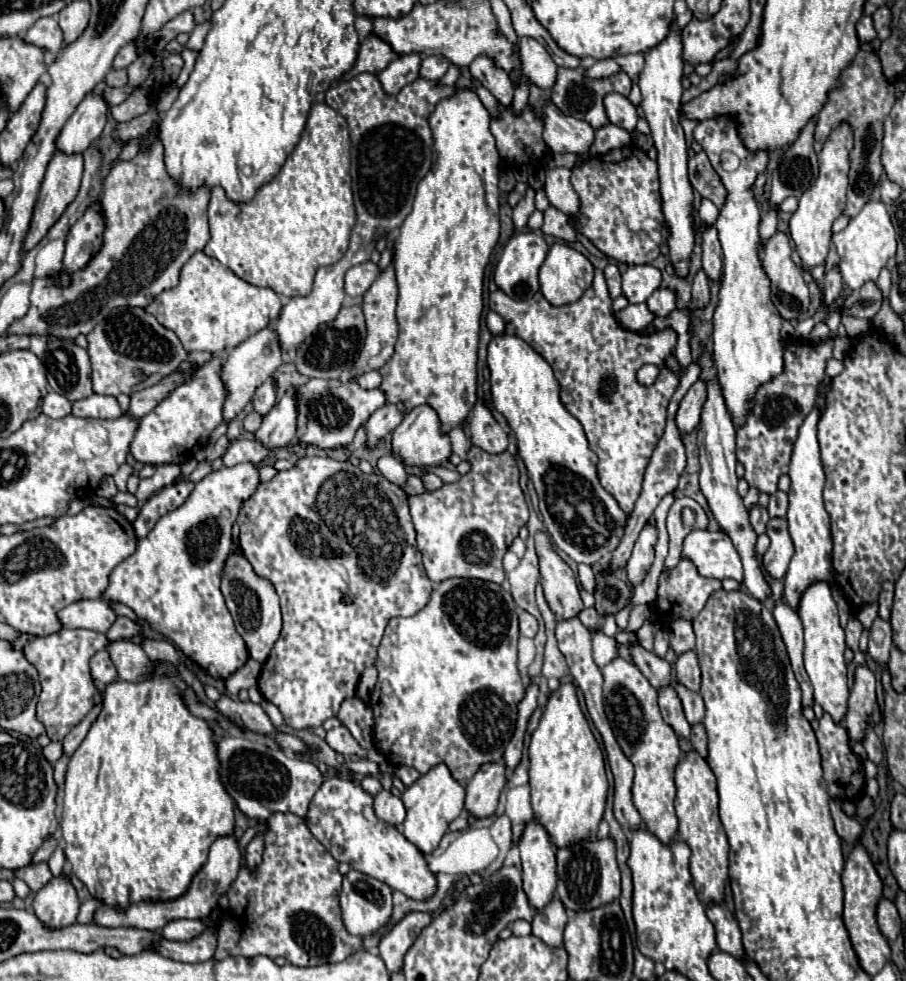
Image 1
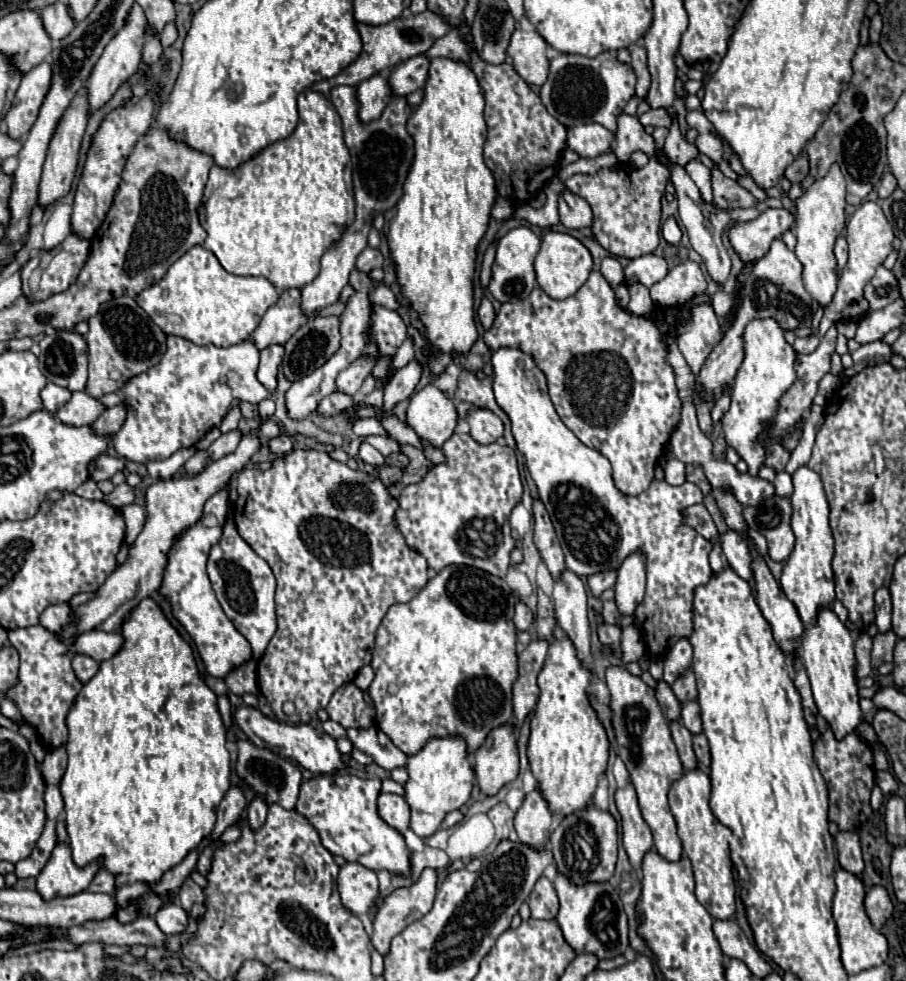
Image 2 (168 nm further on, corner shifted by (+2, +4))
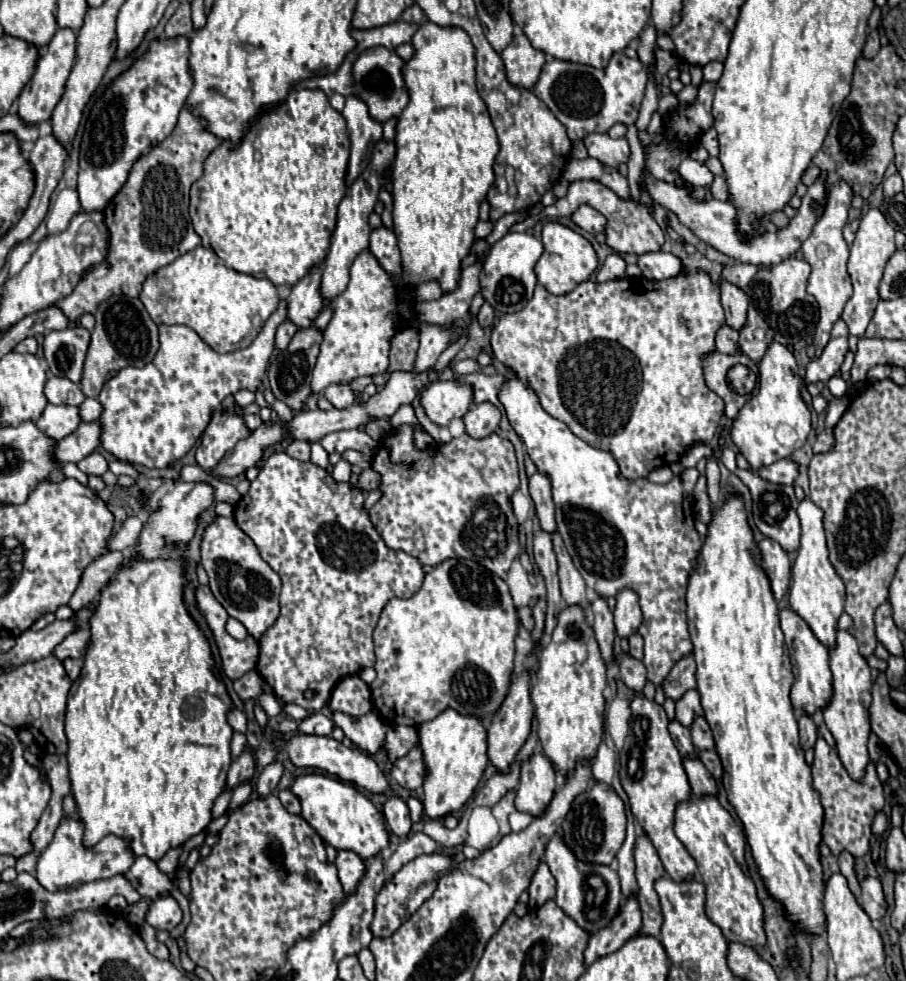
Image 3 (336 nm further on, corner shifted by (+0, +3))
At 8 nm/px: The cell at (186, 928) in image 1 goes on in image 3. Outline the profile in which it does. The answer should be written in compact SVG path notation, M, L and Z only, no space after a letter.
M160 896L150 902L146 922L154 930L174 930L182 922L182 910L172 896Z

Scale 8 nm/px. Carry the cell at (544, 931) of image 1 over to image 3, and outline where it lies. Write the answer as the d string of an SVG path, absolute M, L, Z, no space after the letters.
M540 862L540 866L536 868L536 874L532 876L528 894L530 894L530 902L528 904L532 908L542 906L546 900L552 900L556 896L556 882L554 882L546 862Z

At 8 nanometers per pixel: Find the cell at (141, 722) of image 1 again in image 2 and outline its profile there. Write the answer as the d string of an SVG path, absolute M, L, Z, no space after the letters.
M148 597L144 599L126 619L122 625L122 637L124 647L120 653L116 653L112 659L100 663L100 671L82 687L78 693L74 707L68 713L68 767L60 782L60 792L64 799L64 811L66 811L66 831L70 837L70 849L72 859L78 867L86 867L94 863L96 859L102 859L102 869L112 873L116 877L116 883L148 883L156 885L162 875L176 865L184 861L184 857L190 851L196 851L198 845L212 833L214 821L216 821L216 809L226 795L226 789L230 789L230 755L226 749L226 727L222 723L222 717L216 707L216 695L206 687L206 683L200 677L200 671L196 667L196 661L192 657L190 645L178 635L178 631L168 623L160 607Z

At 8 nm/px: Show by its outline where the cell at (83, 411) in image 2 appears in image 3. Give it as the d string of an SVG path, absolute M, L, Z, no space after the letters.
M48 404L42 416L36 420L38 430L48 434L54 440L62 440L64 436L72 434L80 424L78 408L76 406L56 406Z

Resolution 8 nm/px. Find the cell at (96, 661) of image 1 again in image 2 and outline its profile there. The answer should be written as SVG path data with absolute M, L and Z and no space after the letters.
M76 655L74 661L72 661L72 667L76 671L76 677L82 683L90 681L90 677L94 677L94 673L98 673L98 663L92 657L86 657L86 655Z

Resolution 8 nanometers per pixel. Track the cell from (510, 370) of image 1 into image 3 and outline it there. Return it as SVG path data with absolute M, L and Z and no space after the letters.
M510 370L508 380L500 392L500 402L506 408L508 420L516 434L524 440L530 458L534 460L538 472L552 478L552 494L556 504L556 524L564 538L564 544L580 570L582 578L590 588L596 590L600 598L616 596L620 590L630 588L640 598L640 608L644 606L644 622L640 634L644 638L644 666L648 670L648 680L660 688L672 666L692 652L692 642L686 626L686 584L688 574L696 564L696 556L702 548L702 538L698 536L694 522L684 514L687 500L693 501L692 492L698 480L696 468L684 468L668 484L654 484L648 478L628 480L620 476L618 464L610 452L588 446L584 440L574 436L568 426L548 412L542 410L536 394L516 378Z

